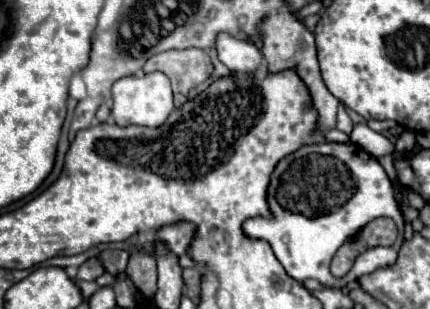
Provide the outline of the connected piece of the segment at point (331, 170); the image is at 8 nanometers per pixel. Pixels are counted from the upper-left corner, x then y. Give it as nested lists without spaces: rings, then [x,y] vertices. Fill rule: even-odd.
[[[334,142],[310,144],[282,158],[270,180],[268,204],[274,218],[246,220],[244,234],[250,238],[268,240],[276,258],[282,262],[286,272],[298,282],[314,278],[322,286],[334,288],[334,276],[330,274],[332,256],[338,252],[342,244],[354,238],[356,232],[360,232],[368,222],[376,218],[384,218],[384,216],[392,218],[398,226],[398,240],[392,246],[374,246],[358,254],[354,266],[342,278],[344,286],[368,272],[376,272],[376,268],[388,268],[388,264],[394,264],[398,250],[404,242],[402,236],[404,218],[392,182],[384,172],[384,168],[380,166],[380,162],[374,160],[374,156],[370,156],[366,150],[362,150],[356,144],[334,144]],[[338,194],[340,196],[350,194],[350,196],[340,202],[330,202],[330,200],[338,200],[336,198]],[[286,206],[294,206],[296,210],[288,210]]]

